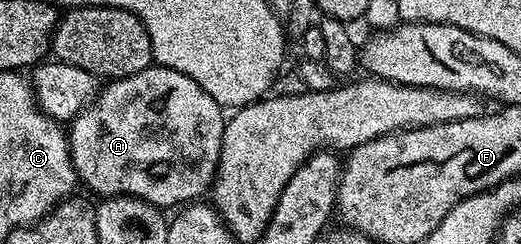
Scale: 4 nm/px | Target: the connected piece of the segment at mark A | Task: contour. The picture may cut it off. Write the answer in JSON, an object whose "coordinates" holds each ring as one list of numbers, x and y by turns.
{"coordinates":[[152,66,141,74,104,83,99,95,70,121,71,165,82,187,96,192,96,197,136,196,160,210,186,206,206,197,215,182,224,123,224,109,193,78,172,68]]}

